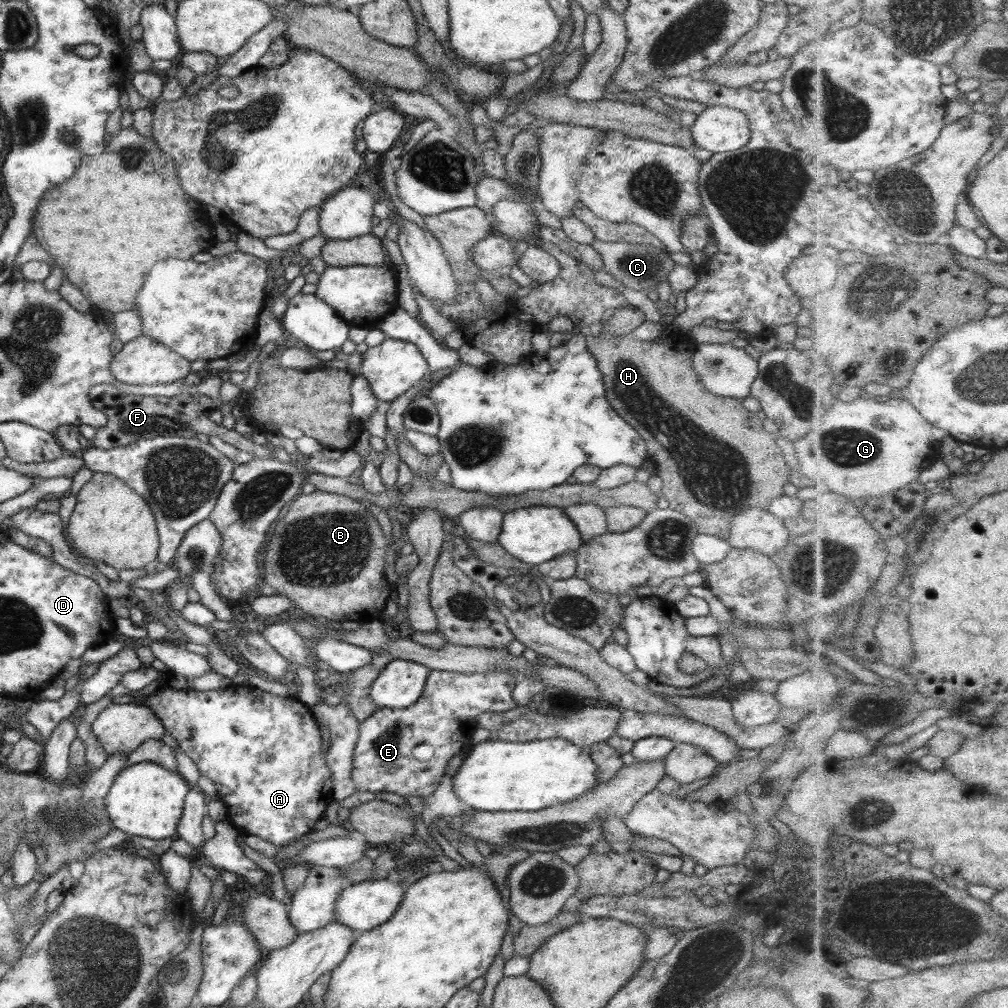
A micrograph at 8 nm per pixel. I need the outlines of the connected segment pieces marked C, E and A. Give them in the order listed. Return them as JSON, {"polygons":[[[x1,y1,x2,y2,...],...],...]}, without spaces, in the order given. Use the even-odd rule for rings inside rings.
{"polygons":[[[594,238,590,245,599,253,603,262,602,269,607,274,610,274,617,282,621,282,625,288,638,290,645,294,649,290,655,290,658,282,667,281,667,275,674,265,666,249,659,250,650,244,629,244,623,241,601,242]],[[430,670,421,696,414,704,396,709,379,707,369,718,359,722,350,772,356,790,393,792,405,802,407,796,425,798,435,792,449,759,470,747,473,731,478,728,477,716,517,707,511,699,516,683,508,670,490,670,479,675],[422,742,433,748,433,755,427,761,418,761,411,755,411,750]],[[164,684,148,696,133,699,136,705,153,711,164,730,169,731,179,748,196,764,198,772,213,782,225,806,226,820,240,834,252,834,284,846,292,838,311,832,315,822,324,818,325,808,332,800,332,780,324,757,319,753,321,737,309,705,294,697,275,696,249,684,231,684,225,689,201,692,189,688,173,690]]]}

